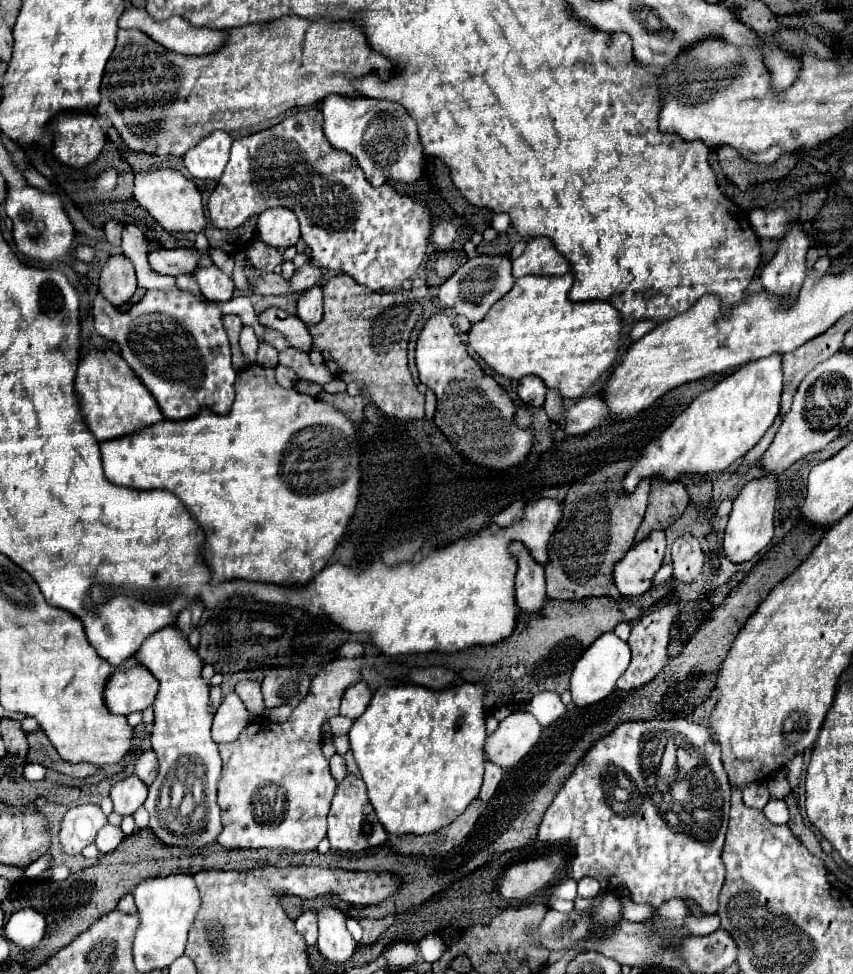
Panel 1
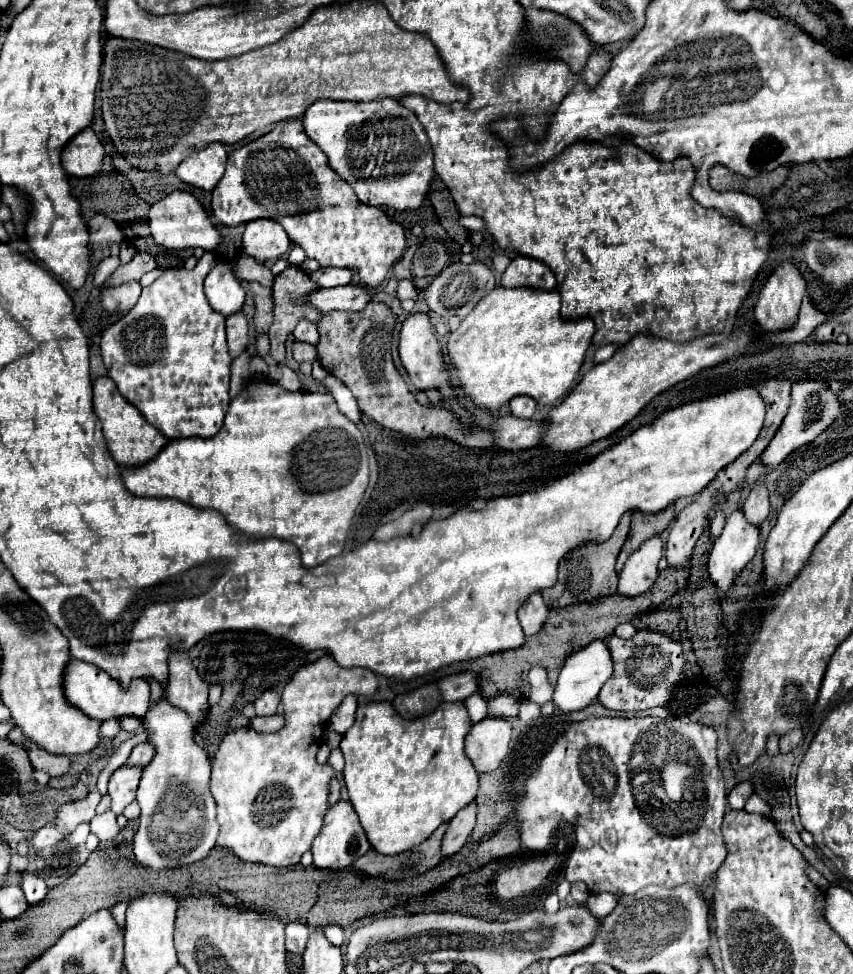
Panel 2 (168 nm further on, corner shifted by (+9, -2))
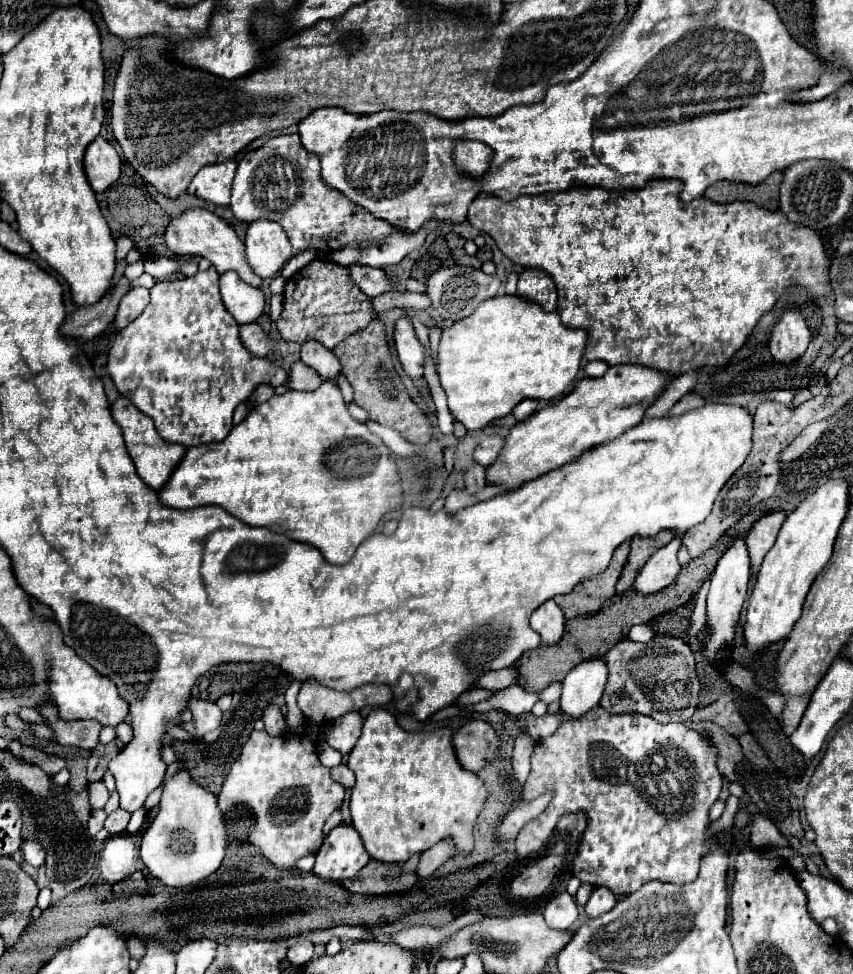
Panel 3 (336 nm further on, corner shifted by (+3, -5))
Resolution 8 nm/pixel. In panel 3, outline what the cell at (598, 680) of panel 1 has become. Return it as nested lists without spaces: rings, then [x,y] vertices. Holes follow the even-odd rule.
[[[602,658],[580,662],[580,666],[572,668],[562,682],[562,712],[570,718],[580,718],[598,706],[606,680],[608,670]]]

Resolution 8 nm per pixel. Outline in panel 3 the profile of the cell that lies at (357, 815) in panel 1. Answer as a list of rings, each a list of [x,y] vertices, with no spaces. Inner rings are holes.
[[[350,824],[332,828],[316,854],[314,874],[324,880],[340,882],[354,876],[362,866],[370,862],[370,854],[362,846],[360,834]]]

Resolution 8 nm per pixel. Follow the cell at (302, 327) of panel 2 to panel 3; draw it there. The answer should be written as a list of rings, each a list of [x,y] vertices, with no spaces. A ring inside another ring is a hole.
[[[306,340],[302,344],[300,356],[302,356],[302,362],[306,366],[314,368],[324,380],[334,380],[340,374],[338,358],[332,354],[332,350],[328,350],[326,346],[322,346],[316,340]]]

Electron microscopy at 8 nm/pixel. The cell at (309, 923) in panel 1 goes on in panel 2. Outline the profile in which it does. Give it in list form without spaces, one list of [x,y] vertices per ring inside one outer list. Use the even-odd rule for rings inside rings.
[[[288,923],[286,925],[286,949],[290,953],[304,953],[306,949],[306,941],[310,935],[310,927],[304,923]]]

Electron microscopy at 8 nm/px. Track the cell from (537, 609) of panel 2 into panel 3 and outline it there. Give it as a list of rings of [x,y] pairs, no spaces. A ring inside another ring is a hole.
[[[548,600],[530,618],[530,626],[540,634],[542,644],[556,644],[564,634],[564,614],[554,600]]]

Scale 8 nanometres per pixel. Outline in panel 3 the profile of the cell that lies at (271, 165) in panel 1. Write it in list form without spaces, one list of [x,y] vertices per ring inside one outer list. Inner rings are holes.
[[[298,134],[274,136],[240,160],[232,182],[230,208],[242,222],[262,218],[278,222],[286,230],[294,250],[316,250],[320,254],[328,254],[356,242],[382,242],[394,232],[388,222],[378,222],[378,218],[368,210],[354,206],[354,202],[342,198],[342,194],[330,190],[326,182],[322,182],[318,156],[310,154],[302,146]],[[334,240],[338,246],[330,246]]]

